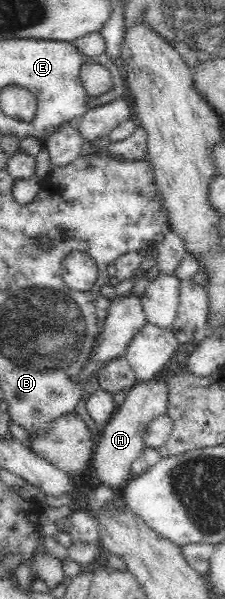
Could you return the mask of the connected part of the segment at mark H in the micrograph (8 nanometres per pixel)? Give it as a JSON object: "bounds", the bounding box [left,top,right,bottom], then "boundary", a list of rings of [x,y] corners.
{"bounds":[91,374,168,492],"boundary":[[[160,374],[150,380],[138,381],[126,394],[124,404],[115,410],[114,415],[103,427],[100,427],[100,433],[91,454],[91,462],[102,485],[122,492],[123,486],[131,478],[131,464],[146,447],[142,435],[146,426],[154,418],[167,414],[168,378],[167,375]]]}

